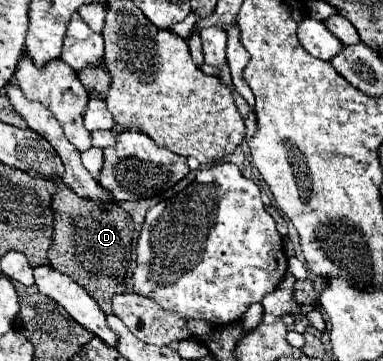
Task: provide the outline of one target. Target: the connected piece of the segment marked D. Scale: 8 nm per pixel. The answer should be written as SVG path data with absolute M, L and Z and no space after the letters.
M61 181L57 183L57 193L53 197L55 211L55 231L53 247L49 249L51 267L69 275L77 281L107 315L113 313L111 297L125 293L125 277L133 263L133 219L117 203L109 211L101 211L93 201L85 201L71 193Z

